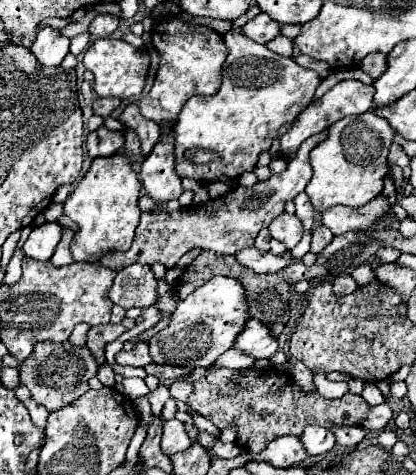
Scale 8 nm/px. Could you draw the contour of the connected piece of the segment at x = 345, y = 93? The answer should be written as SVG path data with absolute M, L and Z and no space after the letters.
M342 80L338 82L332 90L328 90L322 98L314 100L302 114L298 114L298 118L294 120L294 124L290 126L290 130L286 134L280 136L280 154L286 162L290 162L296 156L298 146L312 134L322 132L324 128L332 126L334 122L346 118L346 116L354 116L354 114L362 114L368 112L372 106L372 96L374 96L374 88L362 84L360 80Z

